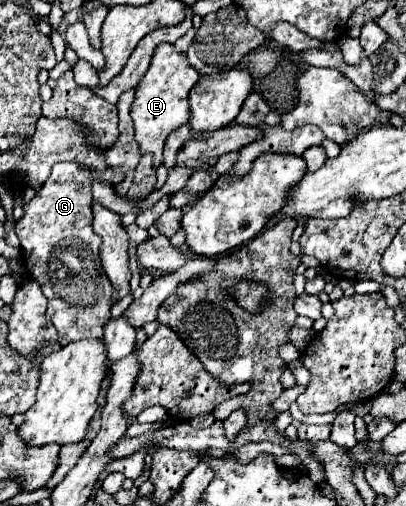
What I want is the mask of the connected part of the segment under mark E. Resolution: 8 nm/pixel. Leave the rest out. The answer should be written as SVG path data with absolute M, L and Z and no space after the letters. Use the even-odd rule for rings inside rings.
M163 42L157 46L151 66L135 90L135 100L131 106L131 118L135 124L135 140L141 148L141 154L147 154L147 152L153 154L155 168L163 164L163 146L167 136L191 120L189 90L195 86L199 76L201 74L189 64L185 52L179 52L173 44Z

